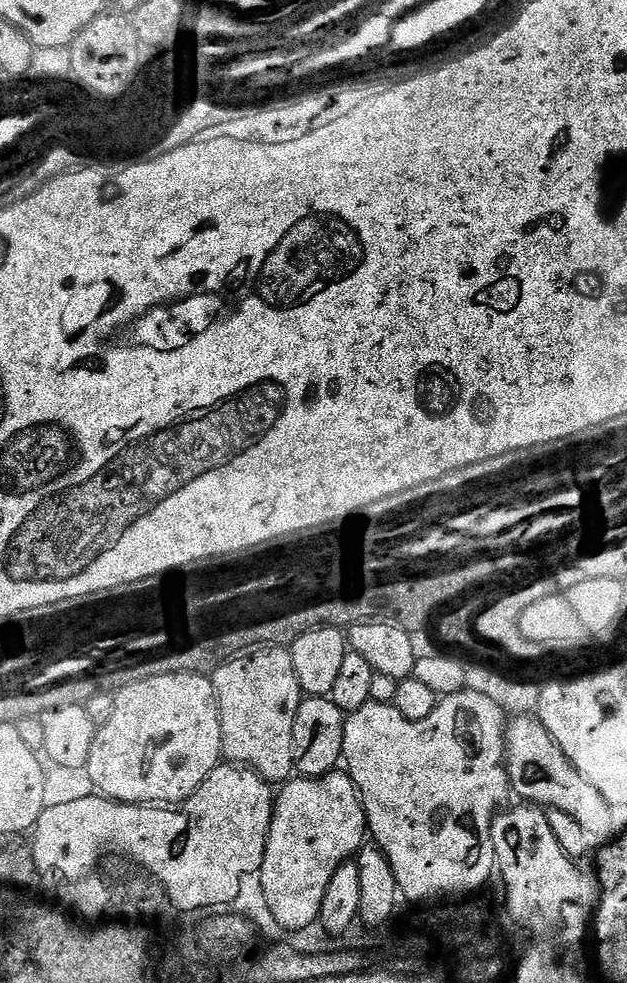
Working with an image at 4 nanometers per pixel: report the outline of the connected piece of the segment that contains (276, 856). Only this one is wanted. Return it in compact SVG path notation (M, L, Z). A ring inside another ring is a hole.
M347 771L292 778L275 793L268 841L258 873L264 904L284 928L300 932L320 918L322 898L334 870L349 863L366 843L368 819Z

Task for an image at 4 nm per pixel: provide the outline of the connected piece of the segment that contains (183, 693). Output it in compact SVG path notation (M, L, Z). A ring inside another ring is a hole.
M166 674L164 677L146 678L126 686L122 691L115 693L114 710L110 720L105 725L97 727L94 746L90 746L90 758L86 775L92 779L97 793L107 796L109 800L117 800L120 804L146 804L149 806L179 806L188 800L206 782L206 778L222 763L222 730L220 729L220 711L216 705L216 691L211 679L198 674Z

